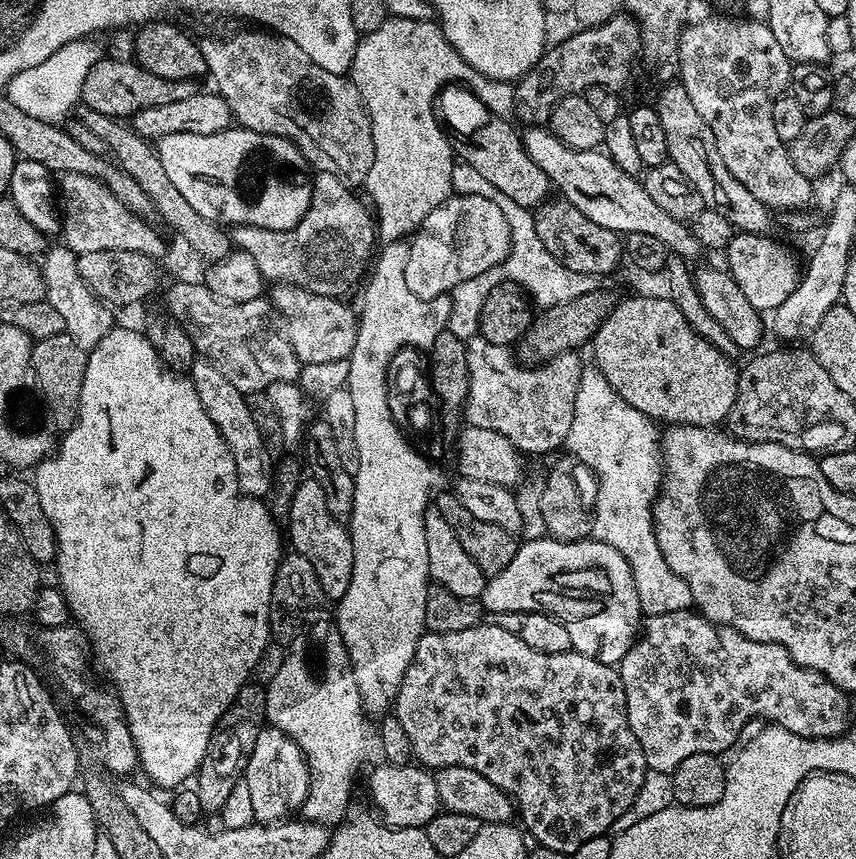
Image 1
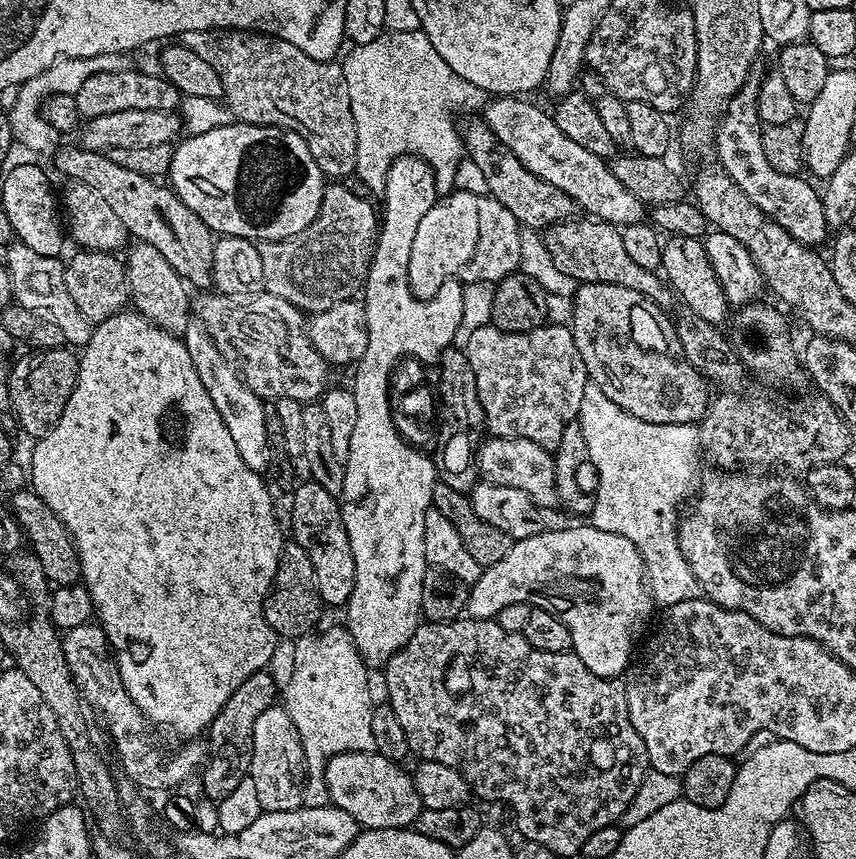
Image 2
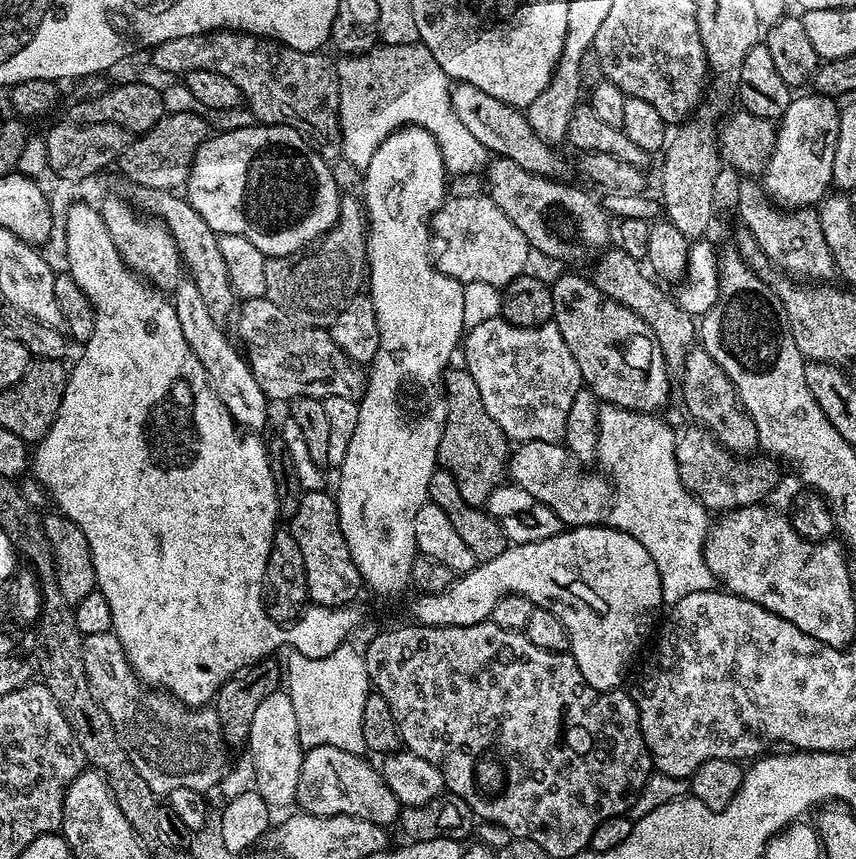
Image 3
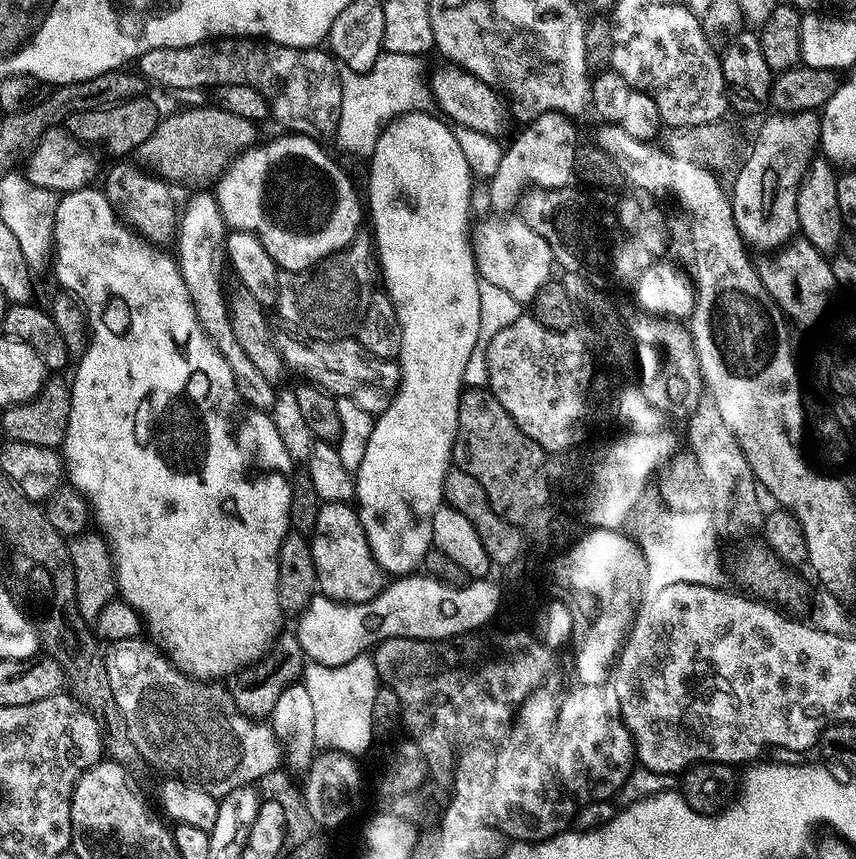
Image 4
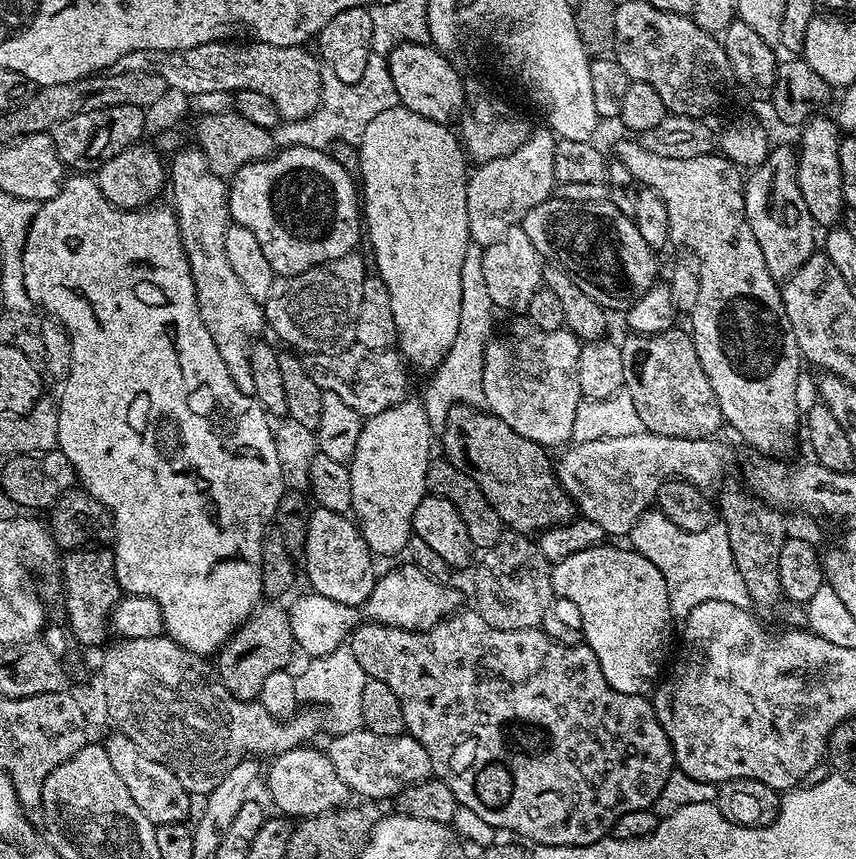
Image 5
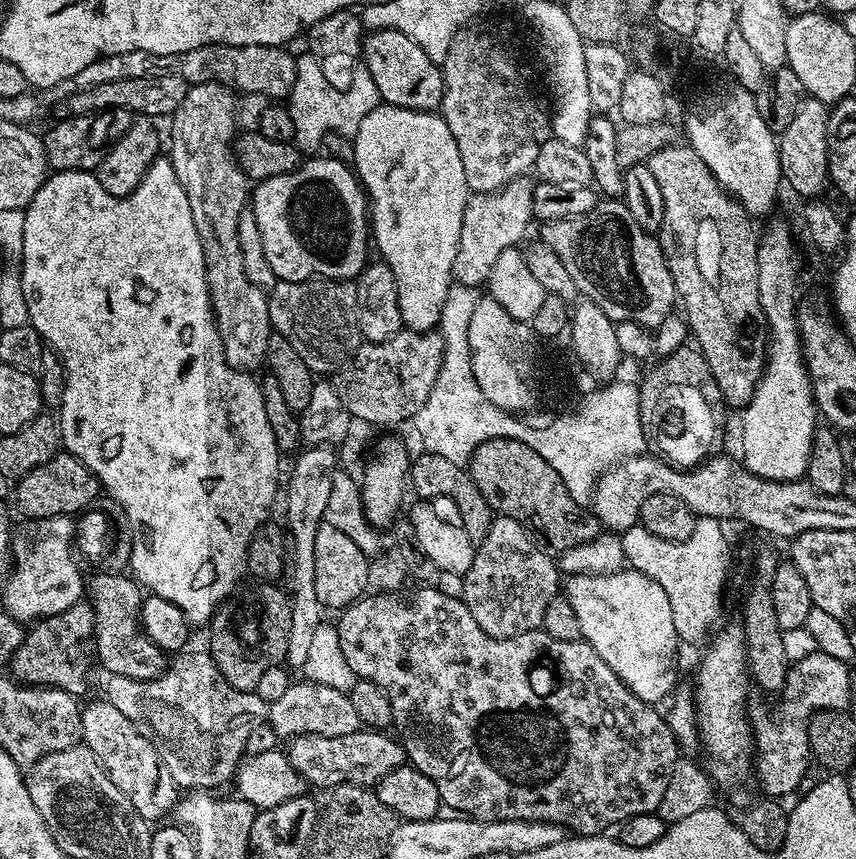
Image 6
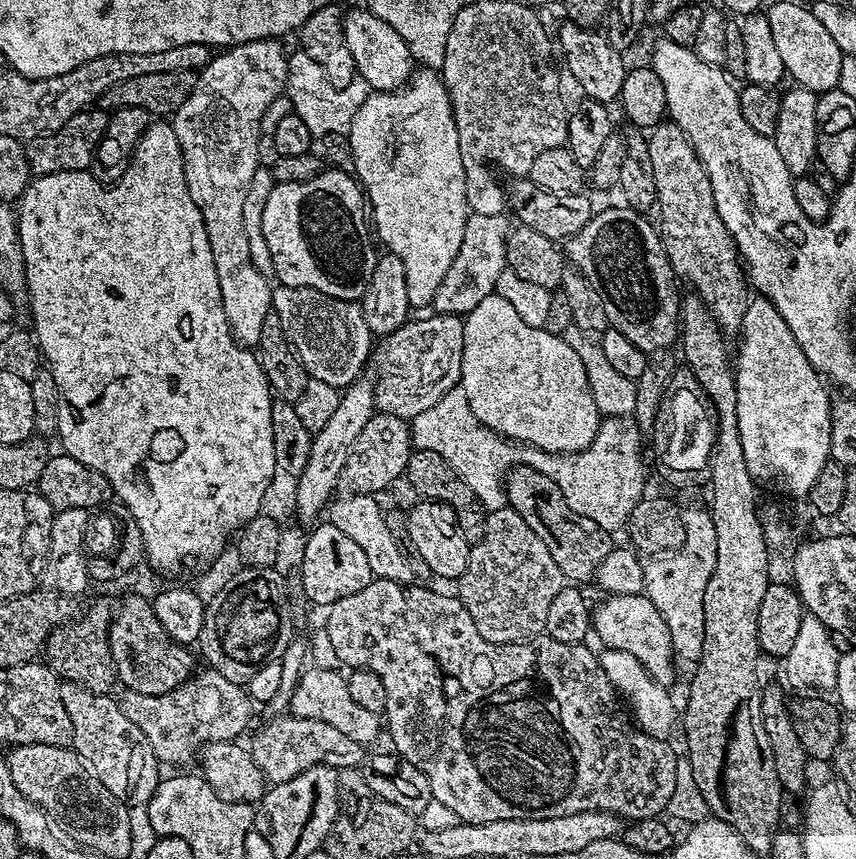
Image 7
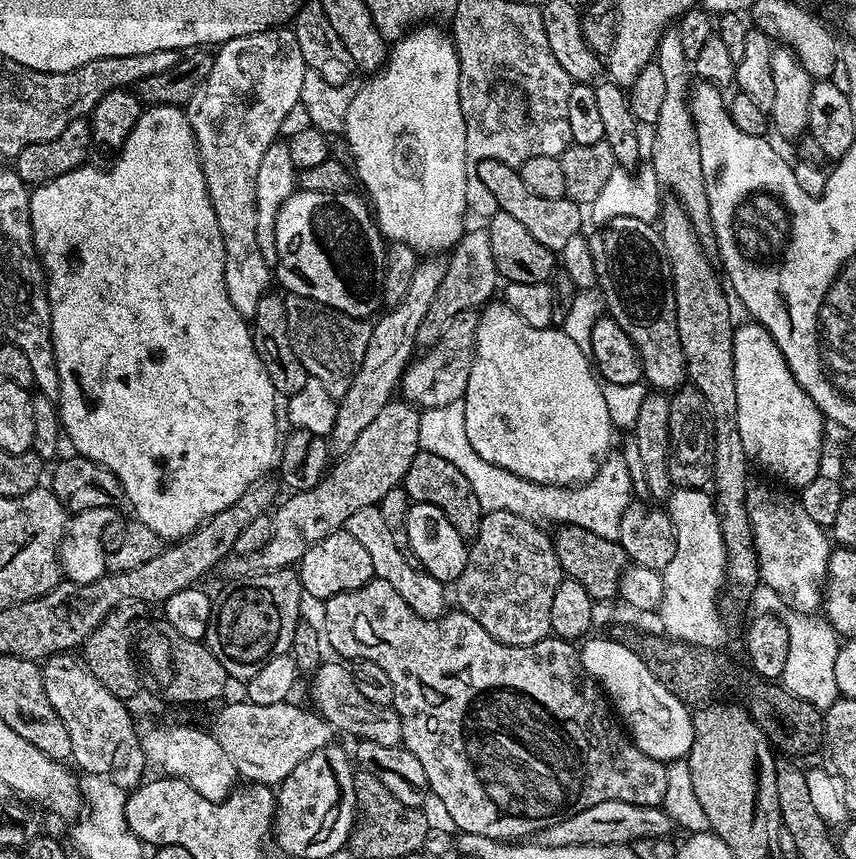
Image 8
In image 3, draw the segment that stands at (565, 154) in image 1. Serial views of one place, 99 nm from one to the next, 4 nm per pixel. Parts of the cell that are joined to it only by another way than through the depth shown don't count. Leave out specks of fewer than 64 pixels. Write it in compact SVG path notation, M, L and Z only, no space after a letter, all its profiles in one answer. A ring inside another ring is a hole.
M457 83L451 89L451 94L454 112L461 119L462 126L466 126L466 130L470 130L470 134L474 134L474 138L478 138L478 142L482 142L482 146L488 149L489 153L510 158L518 162L522 170L530 170L539 176L552 178L557 175L555 172L560 168L557 149L532 129L527 115L521 109L486 94L486 90L478 90L478 86L469 84Z

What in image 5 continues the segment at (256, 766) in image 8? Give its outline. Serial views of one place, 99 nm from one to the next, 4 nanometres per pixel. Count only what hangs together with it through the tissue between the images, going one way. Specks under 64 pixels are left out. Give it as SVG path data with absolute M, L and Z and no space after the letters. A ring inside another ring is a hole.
M363 730L344 732L331 737L326 746L327 756L338 770L338 778L346 782L357 797L372 802L395 798L402 790L423 780L433 779L432 763L426 754L426 746L407 734L403 736L379 736Z

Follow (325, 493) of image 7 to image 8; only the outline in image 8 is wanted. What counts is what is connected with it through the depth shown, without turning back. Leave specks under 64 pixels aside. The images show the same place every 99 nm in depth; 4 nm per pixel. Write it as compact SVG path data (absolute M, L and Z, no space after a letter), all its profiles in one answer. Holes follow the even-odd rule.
M440 258L419 261L405 297L396 306L381 313L372 324L369 345L366 346L362 365L355 372L346 394L337 401L334 426L328 435L331 455L343 455L354 444L362 430L370 426L372 419L375 419L382 407L393 399L403 371L415 353L418 327L421 326L422 318L426 316L437 294L438 285L445 274L445 266L446 262Z

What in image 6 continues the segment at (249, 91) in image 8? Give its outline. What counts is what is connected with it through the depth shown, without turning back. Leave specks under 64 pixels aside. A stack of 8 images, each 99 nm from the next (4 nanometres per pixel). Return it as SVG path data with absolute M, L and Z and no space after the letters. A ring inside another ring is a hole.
M209 82L194 84L189 87L186 98L176 107L170 117L172 123L172 145L167 145L166 156L172 161L174 174L178 174L178 182L182 182L182 190L186 190L186 199L190 202L190 214L194 218L194 226L198 230L198 238L202 238L202 254L206 258L206 282L208 293L212 299L212 314L216 317L216 329L222 342L222 350L226 362L232 368L256 370L265 363L264 355L269 338L274 329L268 313L268 298L265 289L254 286L250 278L246 278L246 265L242 262L242 246L238 242L238 218L246 210L250 200L250 181L240 169L234 141L238 136L236 116L232 111L236 108L237 93L227 84Z

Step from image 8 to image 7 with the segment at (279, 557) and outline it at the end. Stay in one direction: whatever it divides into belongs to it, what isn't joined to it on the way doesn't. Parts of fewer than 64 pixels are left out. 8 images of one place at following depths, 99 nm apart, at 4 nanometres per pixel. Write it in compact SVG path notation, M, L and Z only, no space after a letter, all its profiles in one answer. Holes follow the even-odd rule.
M376 412L350 447L345 469L342 470L343 487L352 494L380 494L396 479L403 477L408 471L408 460L412 456L412 430L409 421L398 418L394 414Z

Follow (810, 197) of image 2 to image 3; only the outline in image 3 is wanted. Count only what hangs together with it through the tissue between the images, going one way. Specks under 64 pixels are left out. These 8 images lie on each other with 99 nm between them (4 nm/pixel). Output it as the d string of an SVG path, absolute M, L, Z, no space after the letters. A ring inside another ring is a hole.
M748 178L740 188L736 200L740 203L740 222L748 232L754 234L756 241L762 250L768 255L768 259L780 269L781 272L793 277L799 278L804 282L828 282L837 275L836 264L832 261L830 246L826 246L826 238L822 235L822 222L820 213L815 207L793 207L791 210L785 210L777 206L770 199L768 192L760 184L756 185L755 179Z

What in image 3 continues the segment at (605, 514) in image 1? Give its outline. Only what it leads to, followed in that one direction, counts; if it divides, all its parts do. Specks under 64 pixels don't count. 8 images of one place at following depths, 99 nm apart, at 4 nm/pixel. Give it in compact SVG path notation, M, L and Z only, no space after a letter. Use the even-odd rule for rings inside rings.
M607 402L600 404L600 413L597 418L597 450L596 454L599 463L604 463L603 471L606 473L607 479L610 481L612 487L612 493L610 496L609 511L606 516L607 523L620 532L628 533L631 537L634 537L636 541L642 543L645 546L647 552L652 558L654 558L655 568L659 572L660 587L663 601L667 605L674 605L688 594L698 592L713 591L716 586L716 579L713 572L708 566L706 566L704 558L704 542L708 535L710 527L709 509L703 507L699 500L692 495L691 492L685 488L683 482L680 480L679 466L676 464L676 444L677 433L672 433L672 428L664 420L659 420L661 417L656 414L649 414L647 412L634 412L631 408L619 408L616 404L610 404Z

